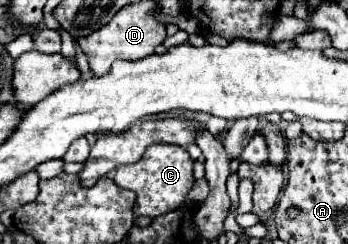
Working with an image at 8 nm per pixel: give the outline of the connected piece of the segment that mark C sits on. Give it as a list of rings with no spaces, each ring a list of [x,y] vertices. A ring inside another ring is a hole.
[[[152,145],[146,149],[144,157],[134,163],[134,165],[120,165],[114,175],[114,183],[130,189],[136,193],[136,203],[134,203],[134,215],[146,215],[146,217],[158,217],[164,213],[170,213],[178,209],[188,191],[194,185],[192,177],[192,165],[194,161],[190,159],[188,151],[180,145]]]

